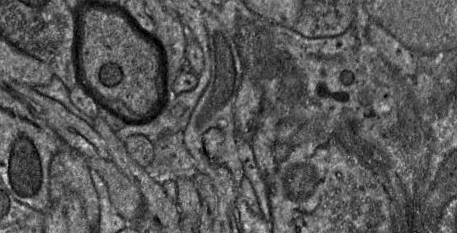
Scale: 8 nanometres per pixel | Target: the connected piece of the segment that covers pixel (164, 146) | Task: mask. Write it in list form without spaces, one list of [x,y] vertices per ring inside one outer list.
[[[183,131],[161,136],[153,143],[153,149],[154,158],[147,171],[157,181],[193,178],[197,173],[195,160],[184,143]]]

